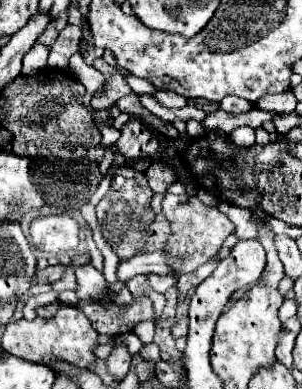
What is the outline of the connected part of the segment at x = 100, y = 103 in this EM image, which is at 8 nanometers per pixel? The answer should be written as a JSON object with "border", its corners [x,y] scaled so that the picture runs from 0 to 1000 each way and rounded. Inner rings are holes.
{"border":[[[321,152],[308,172],[328,177],[328,183],[348,193],[348,234],[341,234],[334,244],[321,244],[321,249],[301,254],[301,275],[308,275],[308,280],[328,285],[328,280],[348,280],[348,275],[368,275],[368,270],[381,270],[401,249],[414,249],[414,244],[434,239],[434,224],[421,219],[414,198],[407,198],[381,172],[354,167],[341,152]]]}

